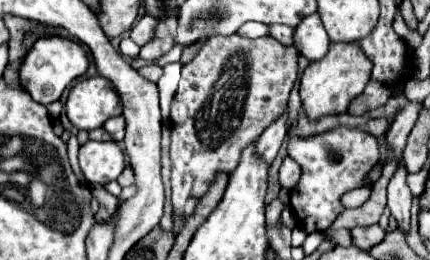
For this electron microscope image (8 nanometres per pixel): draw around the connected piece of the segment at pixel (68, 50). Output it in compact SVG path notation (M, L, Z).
M47 36L47 38L39 38L29 54L25 56L25 60L21 62L21 68L19 68L19 82L21 86L25 88L25 92L31 94L31 98L39 104L51 104L55 100L61 98L63 90L79 76L83 76L87 72L87 66L89 66L89 60L87 60L87 54L85 50L69 40L69 38L61 38L61 36Z

